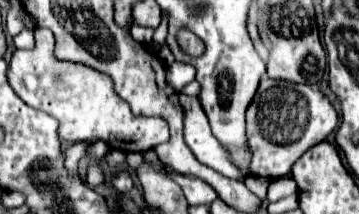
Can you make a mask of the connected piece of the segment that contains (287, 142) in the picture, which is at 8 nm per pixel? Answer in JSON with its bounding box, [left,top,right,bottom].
[246,76,338,178]

